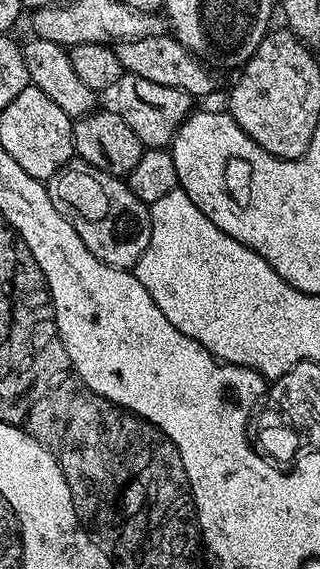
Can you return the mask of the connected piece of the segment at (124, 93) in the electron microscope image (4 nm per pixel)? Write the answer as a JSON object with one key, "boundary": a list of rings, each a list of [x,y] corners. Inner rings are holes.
{"boundary":[[[128,73],[122,74],[121,80],[117,82],[116,95],[115,110],[121,114],[123,121],[127,121],[131,133],[139,137],[142,148],[145,149],[168,148],[195,107],[194,96],[183,89],[171,89],[171,85],[159,85],[155,81],[147,81],[143,77]]]}

